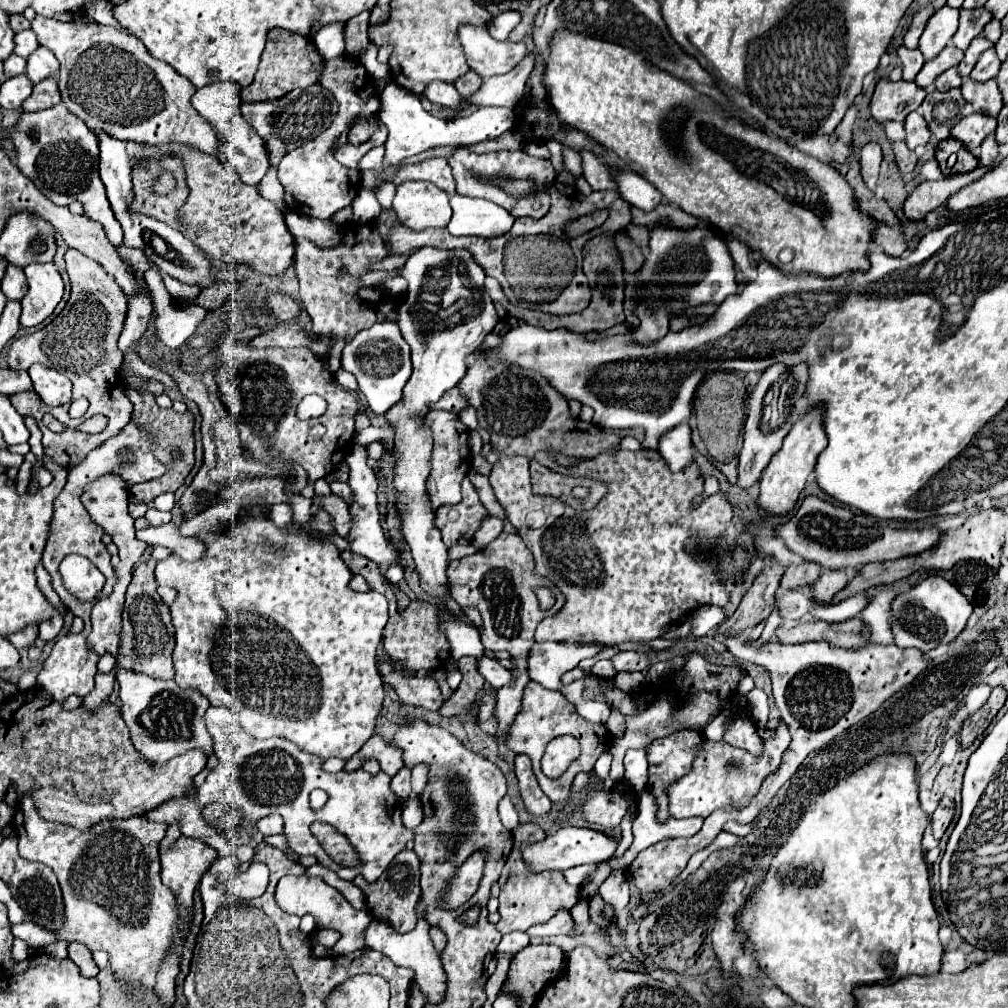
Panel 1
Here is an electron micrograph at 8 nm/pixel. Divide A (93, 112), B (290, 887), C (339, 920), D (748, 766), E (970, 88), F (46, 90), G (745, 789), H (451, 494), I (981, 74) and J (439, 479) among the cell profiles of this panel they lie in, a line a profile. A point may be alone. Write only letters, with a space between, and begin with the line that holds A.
A
B C
D G
E
F
H J
I

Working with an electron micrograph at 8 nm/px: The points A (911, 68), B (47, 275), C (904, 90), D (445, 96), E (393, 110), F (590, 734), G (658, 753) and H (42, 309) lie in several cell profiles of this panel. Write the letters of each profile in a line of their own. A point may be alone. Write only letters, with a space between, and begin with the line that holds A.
A
B H
C
D
E
F
G

